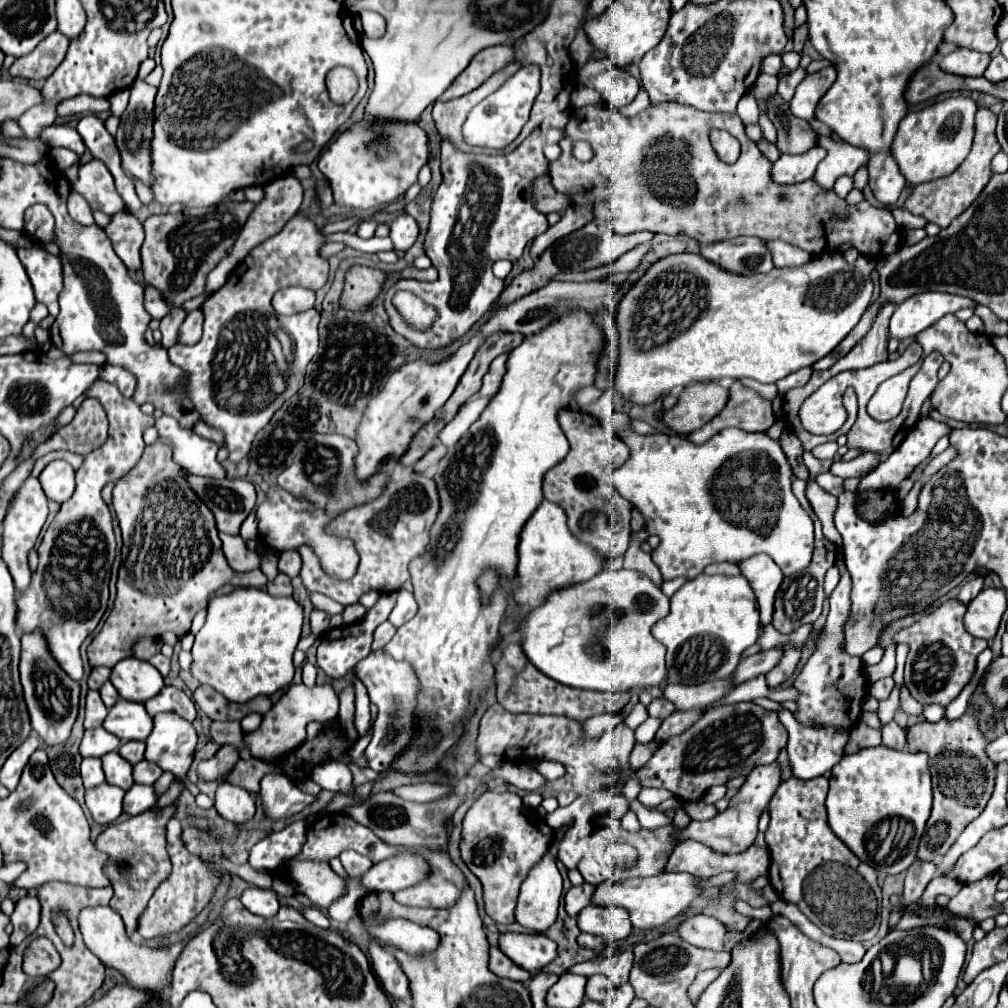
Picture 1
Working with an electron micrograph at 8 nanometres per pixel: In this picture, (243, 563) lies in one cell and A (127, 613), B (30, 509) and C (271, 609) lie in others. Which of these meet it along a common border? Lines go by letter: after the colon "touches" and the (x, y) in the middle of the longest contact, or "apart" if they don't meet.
A: touches (227, 560)
B: apart
C: apart

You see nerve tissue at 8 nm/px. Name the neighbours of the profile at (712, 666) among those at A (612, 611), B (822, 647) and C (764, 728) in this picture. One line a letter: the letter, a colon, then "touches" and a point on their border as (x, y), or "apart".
A: touches (661, 642)
B: apart
C: apart

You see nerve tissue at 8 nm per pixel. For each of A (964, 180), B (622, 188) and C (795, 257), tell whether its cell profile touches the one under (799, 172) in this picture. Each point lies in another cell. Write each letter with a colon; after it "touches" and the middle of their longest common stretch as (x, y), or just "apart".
A: apart
B: touches (773, 180)
C: apart

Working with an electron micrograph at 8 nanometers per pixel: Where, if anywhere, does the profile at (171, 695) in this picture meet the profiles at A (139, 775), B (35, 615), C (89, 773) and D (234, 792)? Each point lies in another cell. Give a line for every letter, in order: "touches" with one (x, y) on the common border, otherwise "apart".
A: apart
B: apart
C: apart
D: apart

